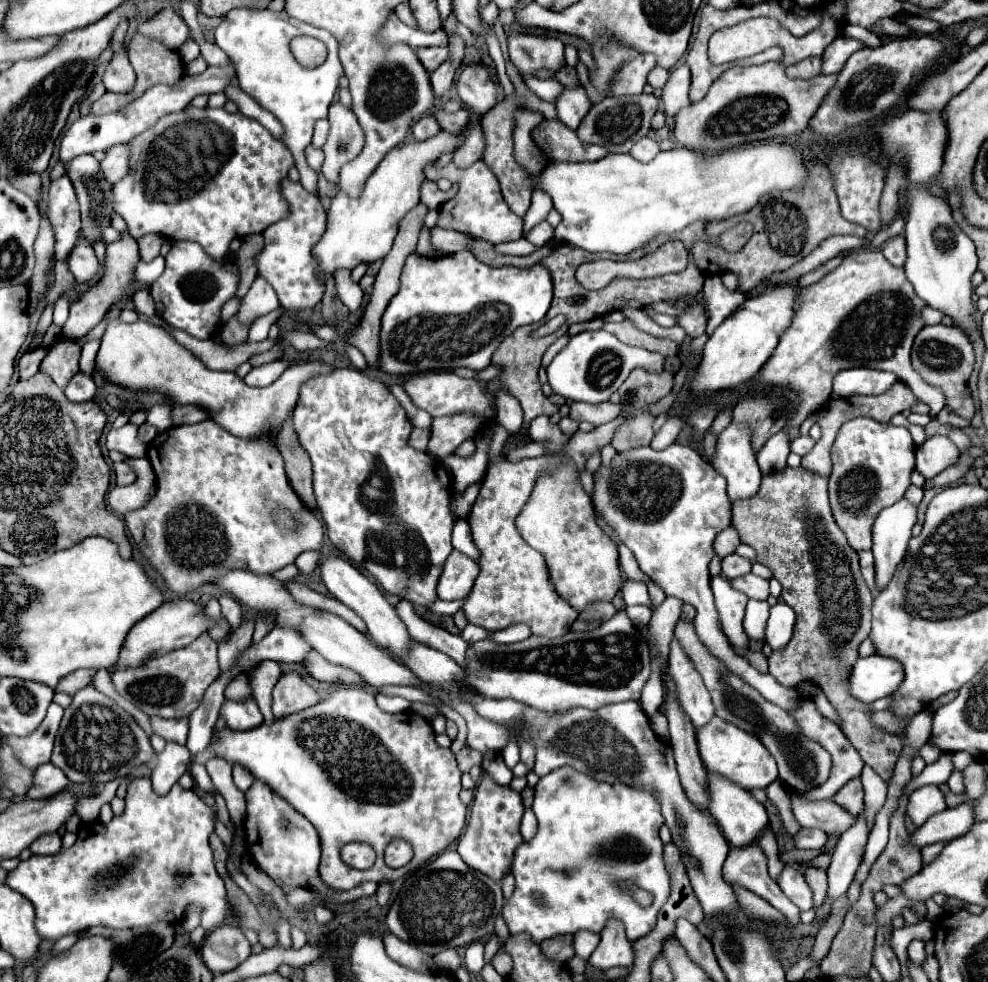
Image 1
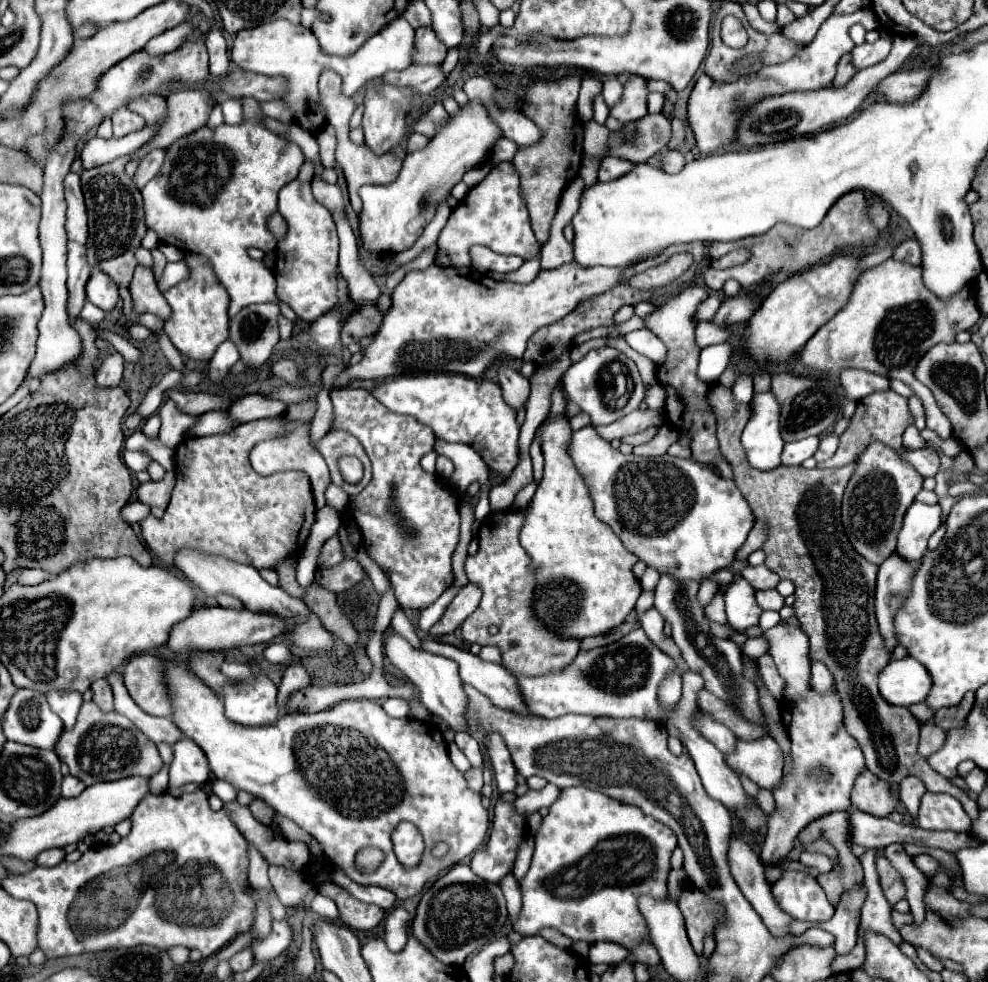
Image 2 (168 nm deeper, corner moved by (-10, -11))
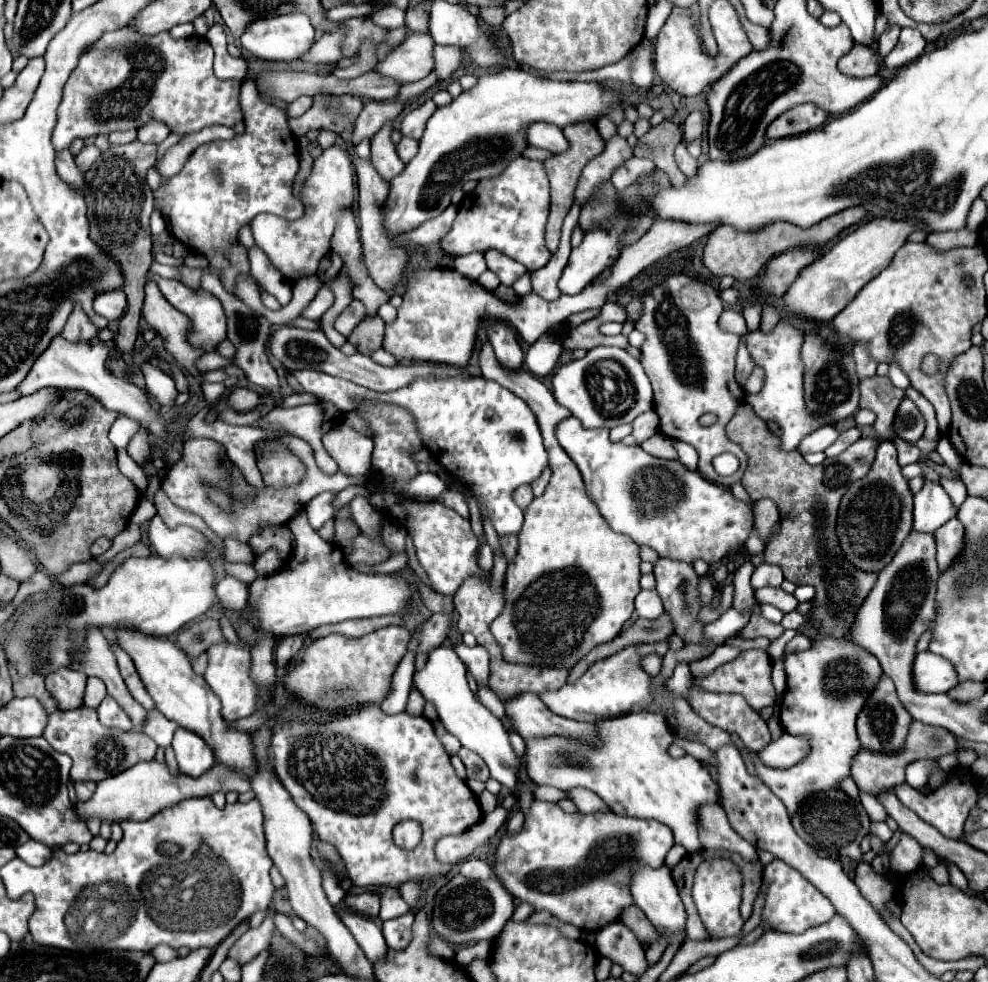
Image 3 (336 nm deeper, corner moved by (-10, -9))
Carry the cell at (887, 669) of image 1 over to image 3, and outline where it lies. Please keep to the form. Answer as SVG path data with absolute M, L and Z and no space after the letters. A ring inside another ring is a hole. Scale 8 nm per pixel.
M924 651L914 661L914 683L920 693L948 693L958 685L958 673L944 657Z

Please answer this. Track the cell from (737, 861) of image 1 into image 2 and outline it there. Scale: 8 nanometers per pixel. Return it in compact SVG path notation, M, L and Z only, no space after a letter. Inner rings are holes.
M778 623L776 627L764 631L764 637L770 645L770 655L786 681L780 703L782 723L792 741L792 777L784 777L780 787L774 789L776 811L768 817L768 833L762 845L762 863L776 865L786 859L794 847L796 835L808 827L814 819L820 819L834 811L846 811L850 807L850 791L856 777L866 769L864 755L854 737L850 737L842 723L842 703L836 691L818 695L810 687L810 661L808 661L808 635L798 625ZM816 767L826 767L832 777L822 783L808 775Z

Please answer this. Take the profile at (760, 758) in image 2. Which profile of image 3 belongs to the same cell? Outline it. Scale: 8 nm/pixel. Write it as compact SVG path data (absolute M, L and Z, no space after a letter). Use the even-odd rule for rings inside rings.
M784 733L778 741L772 741L758 755L762 763L772 769L788 769L802 761L806 753L810 753L810 741L806 741L806 737L794 737L790 733Z

